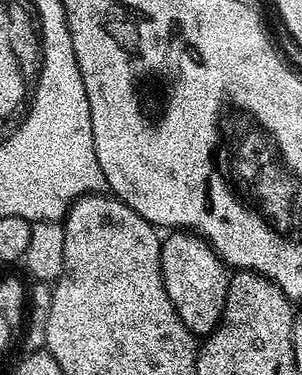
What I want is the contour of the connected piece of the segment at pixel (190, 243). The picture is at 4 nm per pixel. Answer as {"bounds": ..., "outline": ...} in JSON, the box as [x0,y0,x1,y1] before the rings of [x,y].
{"bounds":[160,230,230,336],"outline":[[[172,230],[163,237],[160,246],[160,269],[166,294],[170,294],[174,310],[178,310],[178,318],[186,322],[193,336],[209,336],[224,309],[230,275],[219,251],[211,248],[203,235],[187,230]]]}

